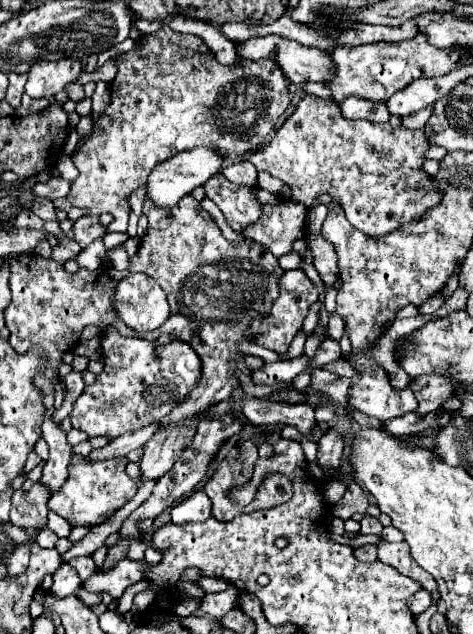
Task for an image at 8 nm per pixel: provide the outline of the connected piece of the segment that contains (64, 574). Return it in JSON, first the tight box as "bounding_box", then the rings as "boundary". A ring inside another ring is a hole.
{"bounding_box":[53,564,81,596],"boundary":[[[63,564],[55,574],[53,574],[53,592],[57,596],[71,596],[75,594],[75,590],[81,586],[81,578],[77,576],[77,572],[69,566]]]}

